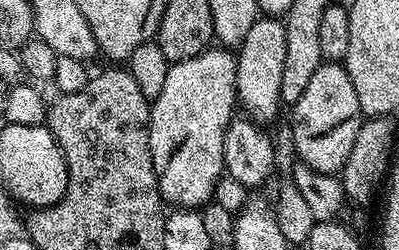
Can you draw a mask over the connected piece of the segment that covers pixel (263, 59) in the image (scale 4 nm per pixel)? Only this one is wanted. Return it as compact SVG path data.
M260 17L249 29L245 41L237 49L237 85L235 93L246 116L260 125L268 125L281 108L281 73L285 70L287 25L279 17Z

